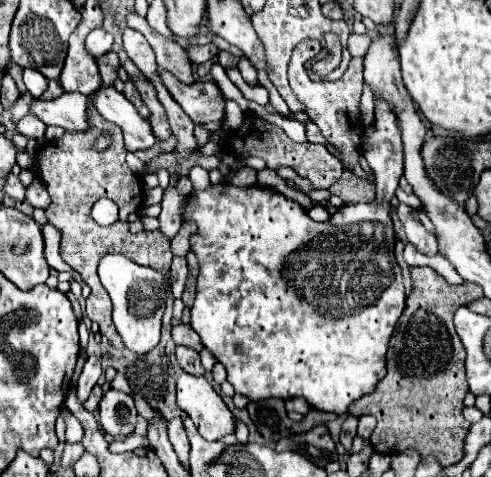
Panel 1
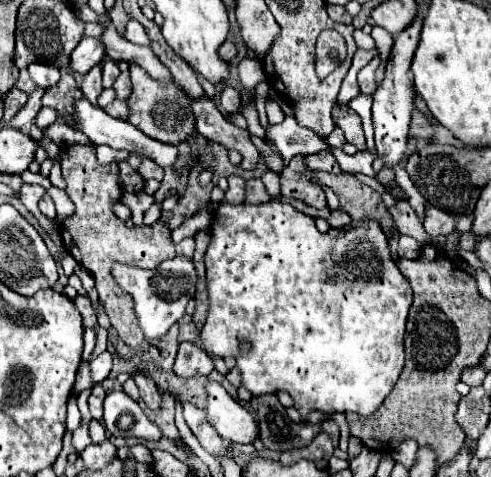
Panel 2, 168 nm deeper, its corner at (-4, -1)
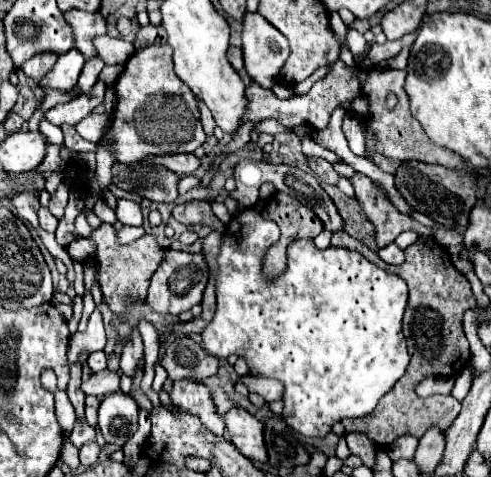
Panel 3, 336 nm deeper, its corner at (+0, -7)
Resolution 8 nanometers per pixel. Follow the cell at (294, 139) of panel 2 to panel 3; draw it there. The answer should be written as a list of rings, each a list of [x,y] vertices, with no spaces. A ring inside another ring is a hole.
[[[316,159],[316,161],[310,161],[308,165],[310,165],[310,169],[316,173],[316,177],[318,177],[322,183],[328,183],[328,185],[336,185],[336,183],[338,183],[340,175],[334,171],[334,167],[332,167],[328,161]]]

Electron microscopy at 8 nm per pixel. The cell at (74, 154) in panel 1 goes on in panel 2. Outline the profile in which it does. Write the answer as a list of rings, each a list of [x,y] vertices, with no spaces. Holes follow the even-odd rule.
[[[92,143],[90,145],[66,145],[62,149],[62,177],[66,181],[66,195],[76,205],[74,215],[66,217],[60,223],[62,243],[66,251],[84,269],[88,269],[94,275],[98,299],[104,305],[112,327],[118,331],[118,337],[128,347],[138,347],[142,343],[142,331],[136,325],[130,297],[120,291],[120,287],[110,275],[110,265],[114,261],[122,261],[122,263],[130,263],[142,269],[156,269],[162,261],[172,259],[176,255],[170,229],[160,221],[150,227],[144,225],[144,227],[130,229],[126,227],[124,221],[116,217],[112,207],[120,203],[126,193],[120,181],[120,169],[116,161],[102,165],[96,159],[96,145]]]

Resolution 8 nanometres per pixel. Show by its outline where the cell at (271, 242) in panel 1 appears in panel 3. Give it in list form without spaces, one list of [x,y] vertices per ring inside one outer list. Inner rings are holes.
[[[246,209],[240,215],[232,217],[230,225],[226,227],[224,233],[224,241],[222,241],[222,249],[218,255],[218,275],[216,275],[216,295],[218,295],[218,309],[216,315],[212,319],[212,323],[202,331],[202,347],[212,353],[218,359],[226,359],[228,355],[238,355],[244,357],[250,369],[256,369],[262,377],[272,377],[284,383],[284,421],[298,433],[306,435],[306,437],[326,437],[332,431],[332,425],[336,421],[348,419],[348,417],[364,417],[368,413],[372,413],[372,409],[376,407],[378,399],[388,393],[394,383],[404,375],[410,355],[406,349],[406,339],[402,333],[402,315],[404,315],[404,307],[408,301],[408,287],[406,283],[398,277],[398,275],[390,275],[384,269],[376,267],[374,263],[366,261],[360,253],[356,251],[348,251],[348,249],[336,249],[336,247],[328,247],[324,251],[316,249],[312,239],[300,239],[300,241],[292,241],[288,245],[288,269],[282,277],[278,277],[274,283],[268,283],[262,277],[262,259],[264,253],[268,251],[270,245],[274,245],[280,239],[280,229],[274,221],[264,219],[258,211],[254,209]]]

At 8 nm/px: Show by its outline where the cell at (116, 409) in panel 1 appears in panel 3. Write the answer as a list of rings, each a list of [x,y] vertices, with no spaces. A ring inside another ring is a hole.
[[[122,391],[106,395],[98,409],[98,427],[108,443],[124,447],[138,429],[136,401]]]

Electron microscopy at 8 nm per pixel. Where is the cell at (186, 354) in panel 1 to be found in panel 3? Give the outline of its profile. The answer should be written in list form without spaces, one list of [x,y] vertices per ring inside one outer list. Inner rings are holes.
[[[178,337],[174,339],[164,355],[160,365],[166,369],[168,379],[178,381],[178,379],[194,379],[202,381],[206,377],[212,377],[218,373],[218,359],[210,355],[202,345],[198,343],[196,337]]]

